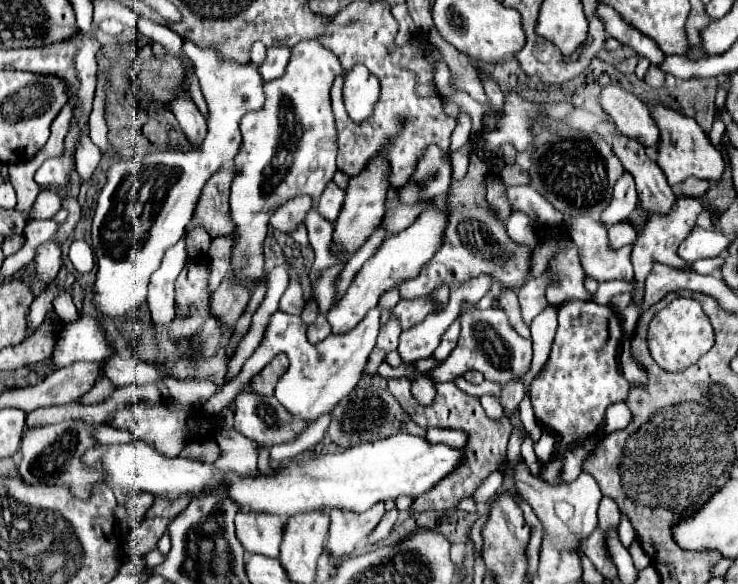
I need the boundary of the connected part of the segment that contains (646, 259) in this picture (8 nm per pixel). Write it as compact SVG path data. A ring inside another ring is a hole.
M678 198L676 206L668 216L652 214L646 218L644 226L638 230L638 238L632 246L632 264L634 264L634 274L636 274L636 291L633 294L633 301L641 304L644 293L644 280L650 274L652 264L668 264L668 266L686 266L682 258L678 258L676 250L684 242L684 238L690 234L690 230L696 226L696 218L702 212L702 200L696 198Z

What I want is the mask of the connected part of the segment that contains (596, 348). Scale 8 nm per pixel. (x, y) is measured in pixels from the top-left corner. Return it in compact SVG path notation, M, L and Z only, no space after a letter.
M578 300L558 306L558 330L556 330L546 366L530 384L530 400L534 406L536 418L544 426L560 434L562 446L568 446L570 442L596 432L598 426L602 424L606 408L626 398L628 382L624 380L624 376L620 376L618 360L616 360L620 336L622 336L620 318L612 312L610 306L600 306L596 302L578 302Z

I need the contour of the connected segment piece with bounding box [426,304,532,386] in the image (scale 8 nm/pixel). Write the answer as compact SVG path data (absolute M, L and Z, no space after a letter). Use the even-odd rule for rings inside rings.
M462 304L460 320L460 338L456 348L450 352L448 360L434 368L430 374L434 380L452 382L456 376L462 376L466 370L478 370L484 374L486 380L496 384L508 384L510 380L522 378L530 370L532 360L532 342L516 334L516 330L508 324L508 318L502 310L488 308L478 310L474 304Z

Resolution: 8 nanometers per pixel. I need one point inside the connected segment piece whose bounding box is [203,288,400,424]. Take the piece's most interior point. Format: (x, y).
(317, 379)

